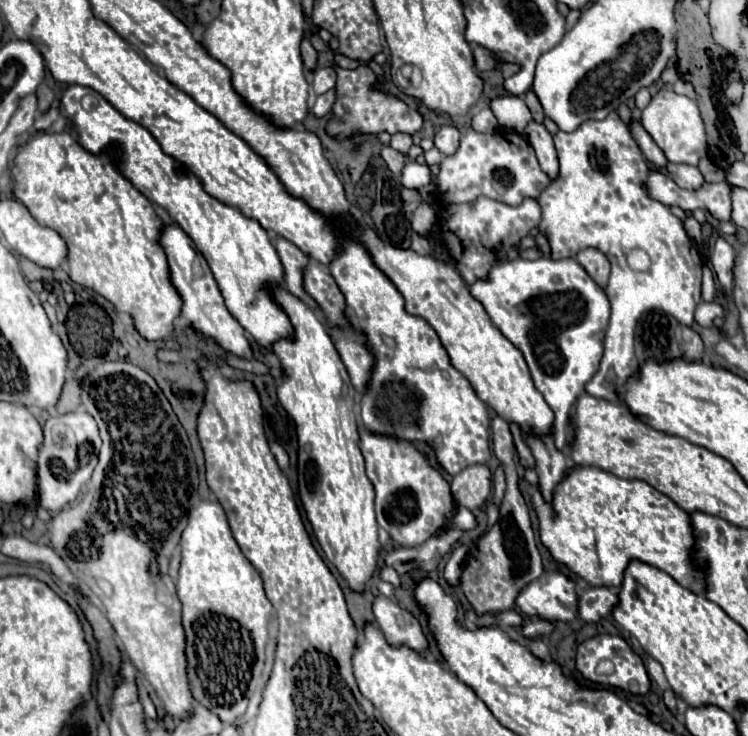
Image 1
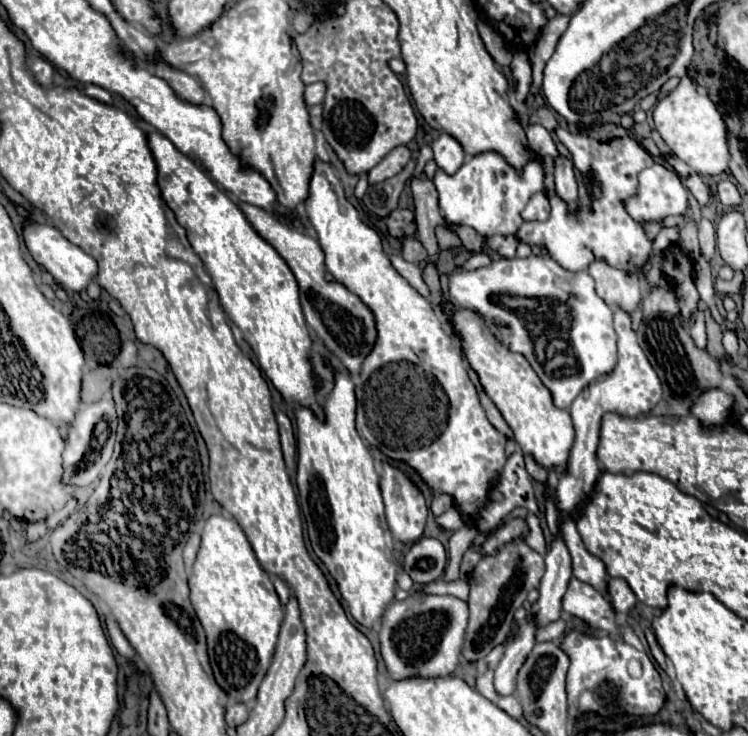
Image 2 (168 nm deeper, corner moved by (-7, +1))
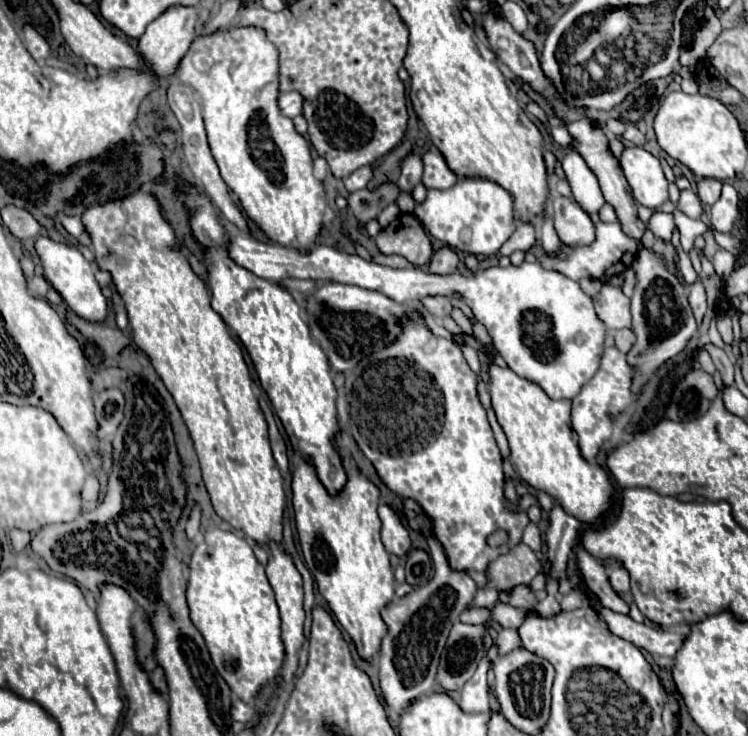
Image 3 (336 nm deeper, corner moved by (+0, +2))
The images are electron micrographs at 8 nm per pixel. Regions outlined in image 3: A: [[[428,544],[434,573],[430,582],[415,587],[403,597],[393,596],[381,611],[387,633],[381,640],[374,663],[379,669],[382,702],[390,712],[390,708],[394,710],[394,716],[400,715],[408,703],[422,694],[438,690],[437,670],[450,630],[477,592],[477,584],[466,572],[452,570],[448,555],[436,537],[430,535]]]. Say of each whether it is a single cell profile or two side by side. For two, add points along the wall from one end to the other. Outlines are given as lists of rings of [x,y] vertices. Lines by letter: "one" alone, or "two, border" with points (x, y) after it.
A: one

